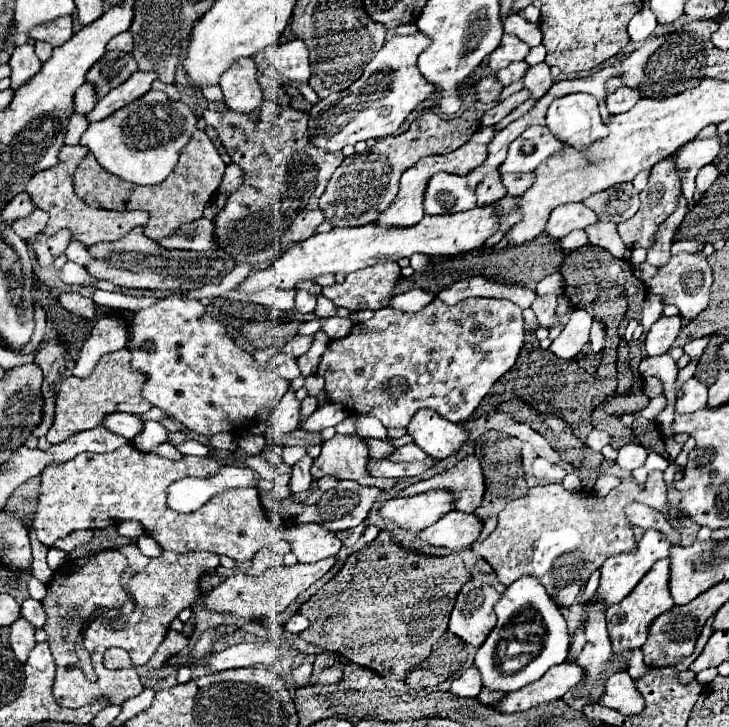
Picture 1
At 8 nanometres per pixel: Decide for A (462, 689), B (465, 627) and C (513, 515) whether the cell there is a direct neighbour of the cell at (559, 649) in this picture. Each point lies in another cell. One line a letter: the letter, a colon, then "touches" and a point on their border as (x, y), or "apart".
A: touches (479, 673)
B: touches (496, 620)
C: touches (539, 582)

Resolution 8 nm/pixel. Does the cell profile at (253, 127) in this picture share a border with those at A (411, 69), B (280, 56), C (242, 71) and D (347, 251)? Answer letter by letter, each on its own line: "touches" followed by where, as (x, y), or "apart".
A: touches (314, 144)
B: apart
C: touches (246, 113)
D: touches (285, 251)

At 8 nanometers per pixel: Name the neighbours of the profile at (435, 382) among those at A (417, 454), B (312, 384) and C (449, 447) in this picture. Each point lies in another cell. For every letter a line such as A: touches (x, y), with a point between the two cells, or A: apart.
A: apart
B: touches (323, 379)
C: touches (437, 414)

